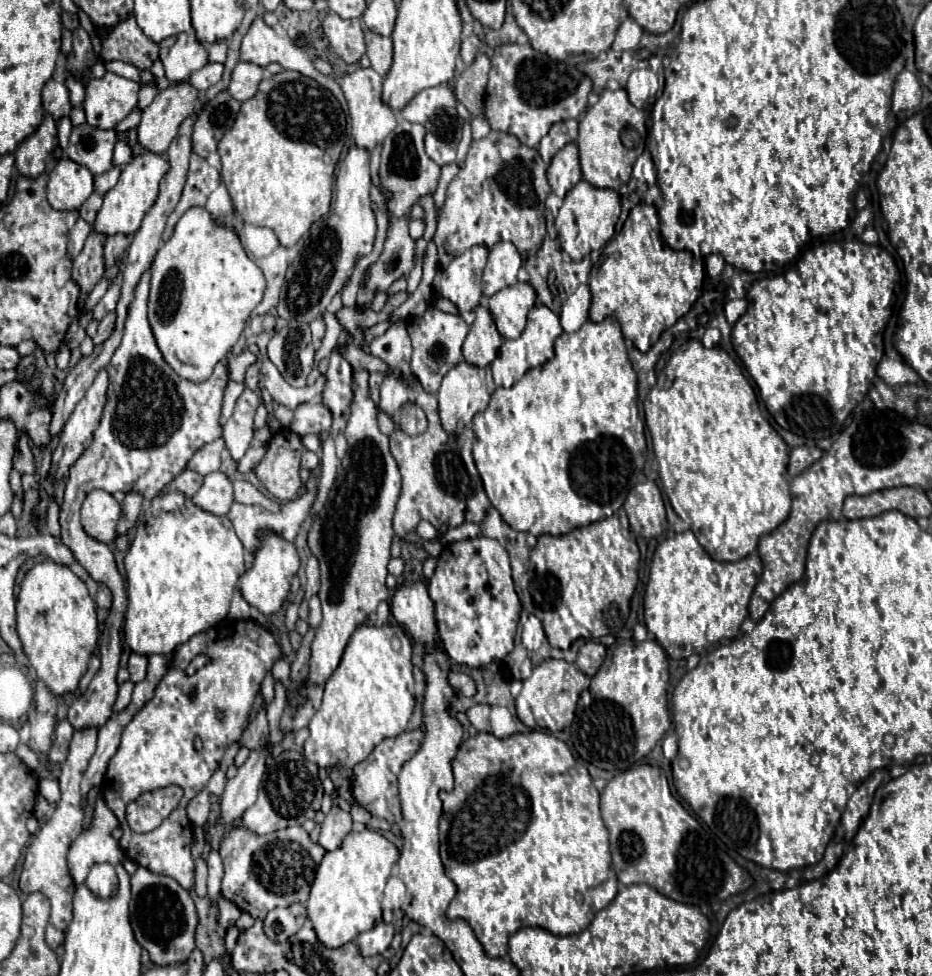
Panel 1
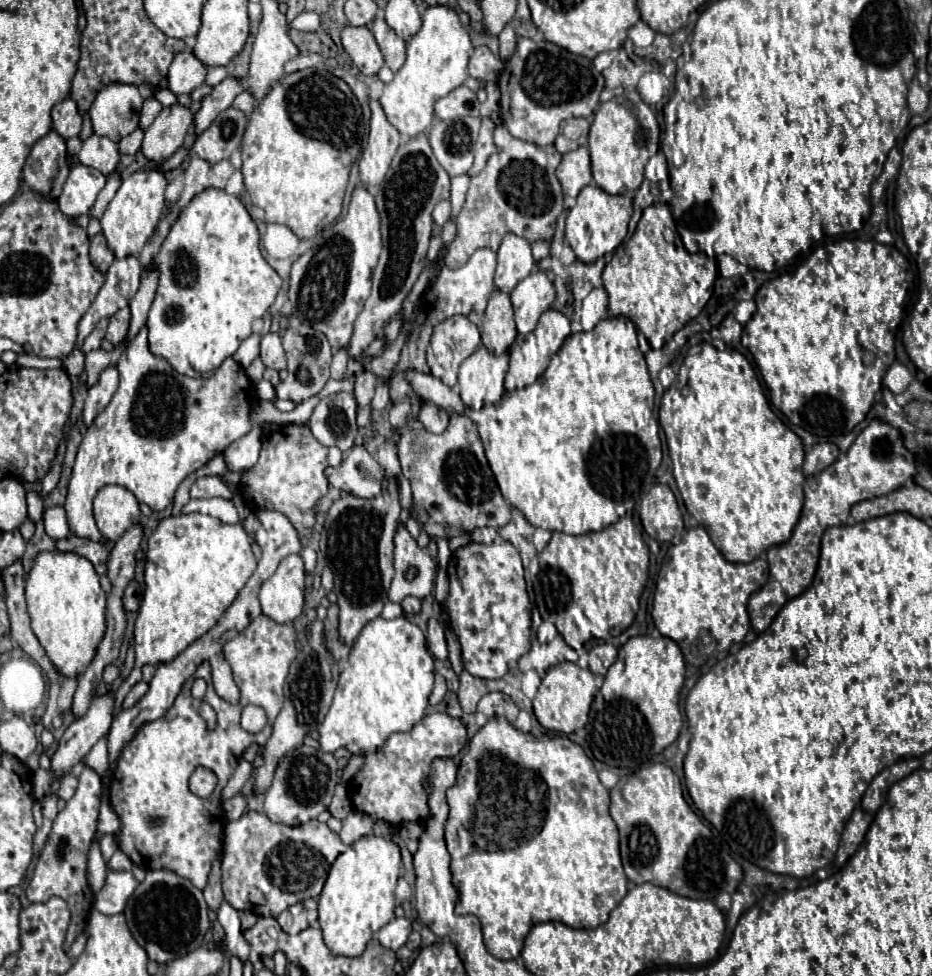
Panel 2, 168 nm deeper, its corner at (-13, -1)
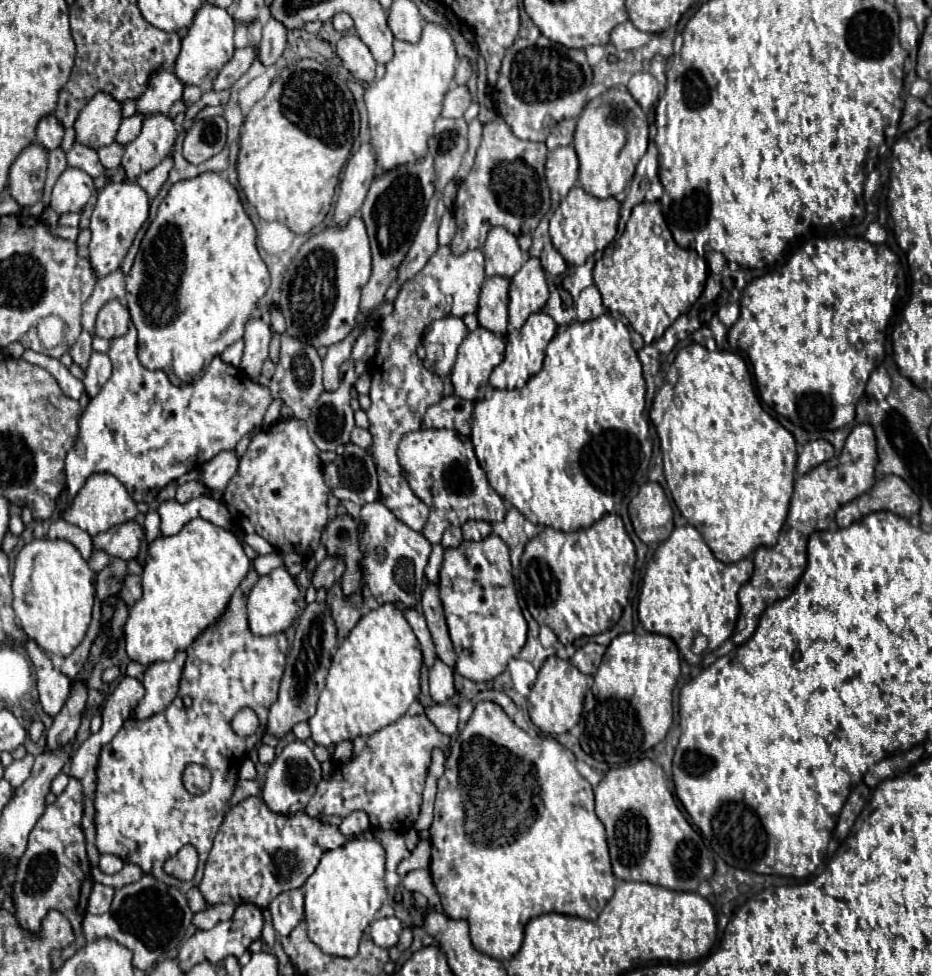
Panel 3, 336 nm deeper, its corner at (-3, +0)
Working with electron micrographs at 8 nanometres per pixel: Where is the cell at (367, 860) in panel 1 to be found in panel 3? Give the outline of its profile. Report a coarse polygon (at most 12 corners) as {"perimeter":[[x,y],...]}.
{"perimeter":[[350,839],[306,881],[308,937],[354,957],[382,907],[384,847]]}

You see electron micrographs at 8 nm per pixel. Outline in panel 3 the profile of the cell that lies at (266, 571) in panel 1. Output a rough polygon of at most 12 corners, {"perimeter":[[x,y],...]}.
{"perimeter":[[286,567],[262,575],[248,595],[252,633],[286,631],[298,591]]}

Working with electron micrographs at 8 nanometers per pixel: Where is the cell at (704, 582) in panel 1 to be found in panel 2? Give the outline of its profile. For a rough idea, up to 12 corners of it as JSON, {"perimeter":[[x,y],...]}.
{"perimeter":[[702,526],[670,546],[652,620],[692,666],[742,642],[766,556],[724,560]]}

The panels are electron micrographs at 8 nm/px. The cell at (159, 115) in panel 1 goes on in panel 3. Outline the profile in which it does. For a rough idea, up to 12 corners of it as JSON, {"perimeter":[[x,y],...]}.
{"perimeter":[[150,113],[124,149],[128,179],[154,169],[174,147],[168,115]]}

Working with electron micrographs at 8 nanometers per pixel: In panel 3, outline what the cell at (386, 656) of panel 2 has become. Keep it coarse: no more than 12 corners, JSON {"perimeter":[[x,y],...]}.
{"perimeter":[[392,603],[332,659],[316,745],[368,737],[420,695],[422,649]]}

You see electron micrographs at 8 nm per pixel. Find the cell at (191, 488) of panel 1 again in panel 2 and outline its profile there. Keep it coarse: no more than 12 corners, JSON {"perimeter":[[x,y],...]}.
{"perimeter":[[216,476],[198,478],[190,498],[232,498],[230,488]]}

